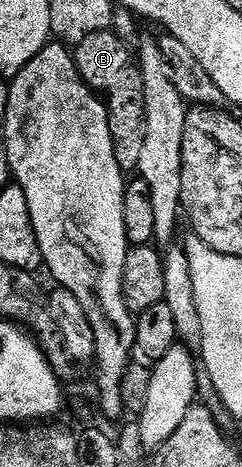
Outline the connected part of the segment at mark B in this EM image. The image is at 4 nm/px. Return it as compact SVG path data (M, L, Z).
M107 30L88 34L88 38L84 38L84 42L80 42L73 49L72 55L83 82L99 97L104 98L108 109L108 126L112 130L115 149L142 148L146 133L144 86L131 45L125 44L112 30Z

